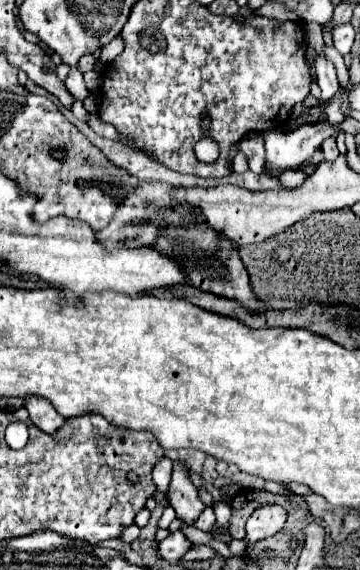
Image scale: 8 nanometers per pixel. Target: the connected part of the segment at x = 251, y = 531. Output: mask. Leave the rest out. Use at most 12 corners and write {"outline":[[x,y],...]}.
{"outline":[[277,504],[257,508],[245,524],[245,546],[277,534],[287,512]]}

